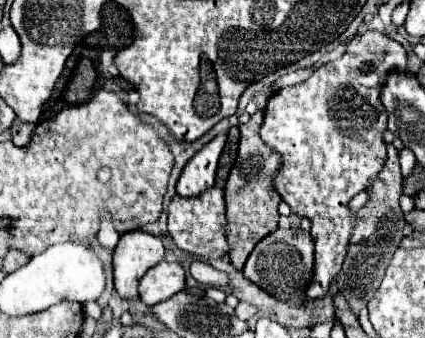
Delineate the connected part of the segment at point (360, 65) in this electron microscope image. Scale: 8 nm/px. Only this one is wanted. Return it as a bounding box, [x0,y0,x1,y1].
[261,28,407,300]

